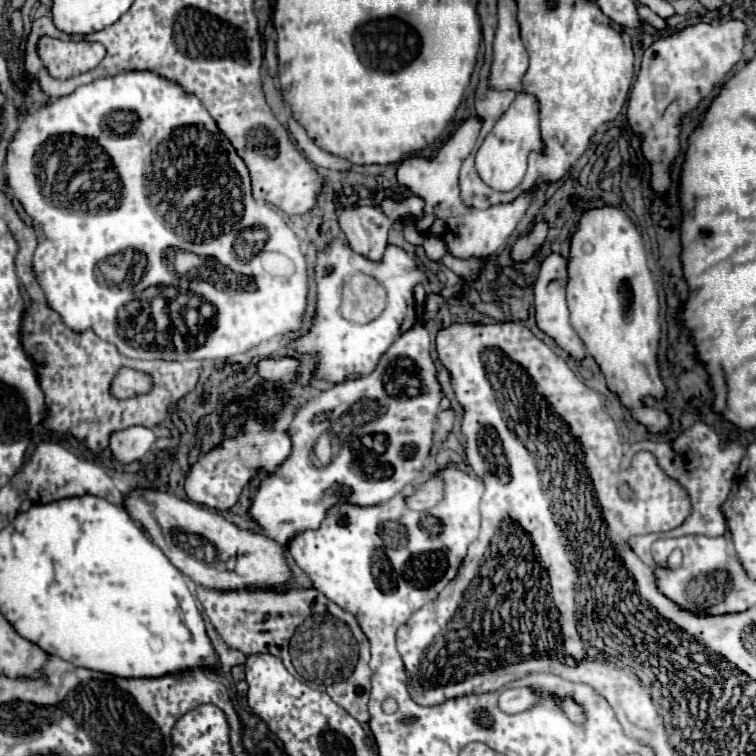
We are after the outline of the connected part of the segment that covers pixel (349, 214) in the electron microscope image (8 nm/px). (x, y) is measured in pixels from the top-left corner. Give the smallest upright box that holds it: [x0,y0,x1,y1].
[339,207,391,259]

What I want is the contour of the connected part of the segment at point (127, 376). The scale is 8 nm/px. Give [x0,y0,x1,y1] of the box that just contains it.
[111,369,151,397]

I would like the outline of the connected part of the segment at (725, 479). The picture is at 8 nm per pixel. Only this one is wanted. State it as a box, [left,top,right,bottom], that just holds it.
[623,423,745,565]

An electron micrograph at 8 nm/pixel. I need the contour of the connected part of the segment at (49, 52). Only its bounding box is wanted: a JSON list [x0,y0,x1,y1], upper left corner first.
[39,37,105,79]

